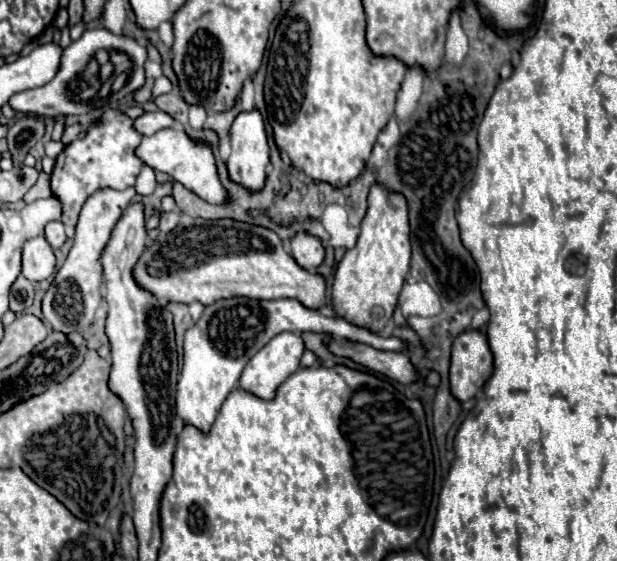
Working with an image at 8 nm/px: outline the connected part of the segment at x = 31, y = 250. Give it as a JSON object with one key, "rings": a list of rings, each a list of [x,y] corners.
{"rings":[[[43,236],[31,238],[23,246],[23,276],[41,282],[55,273],[55,252]]]}

